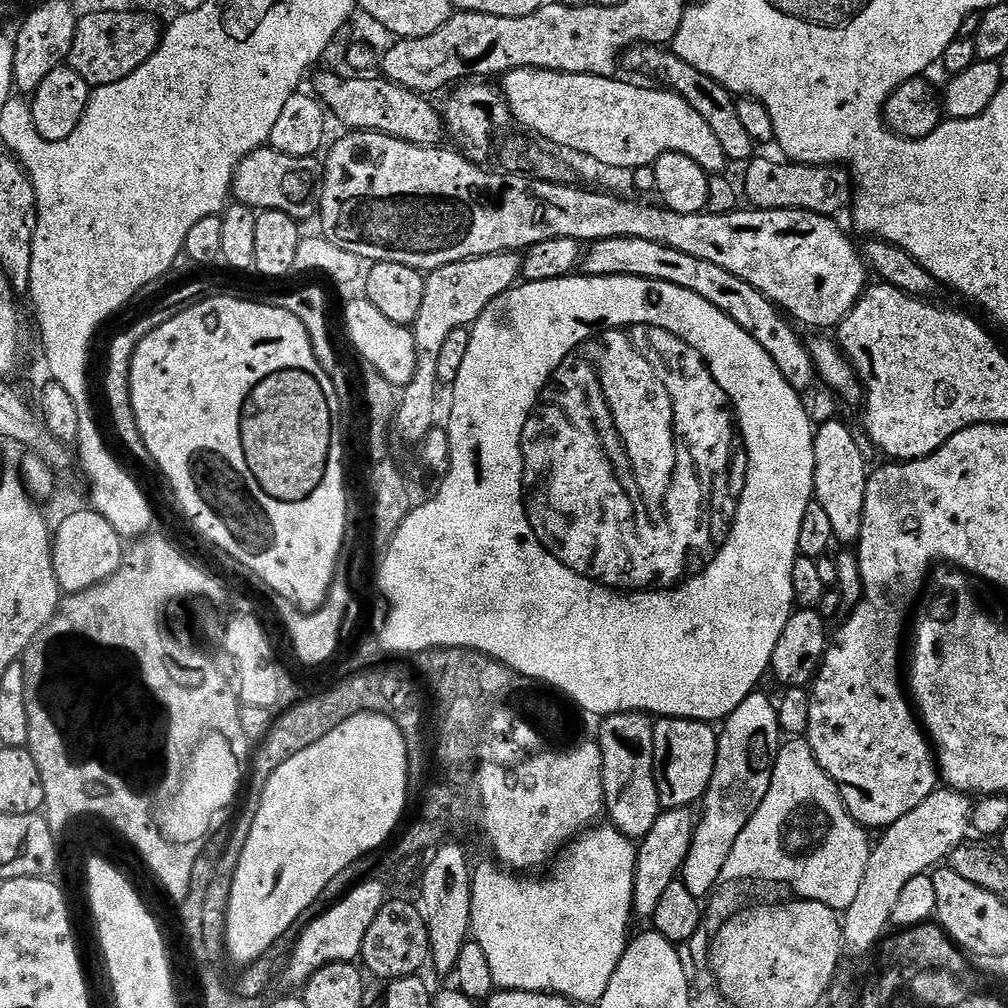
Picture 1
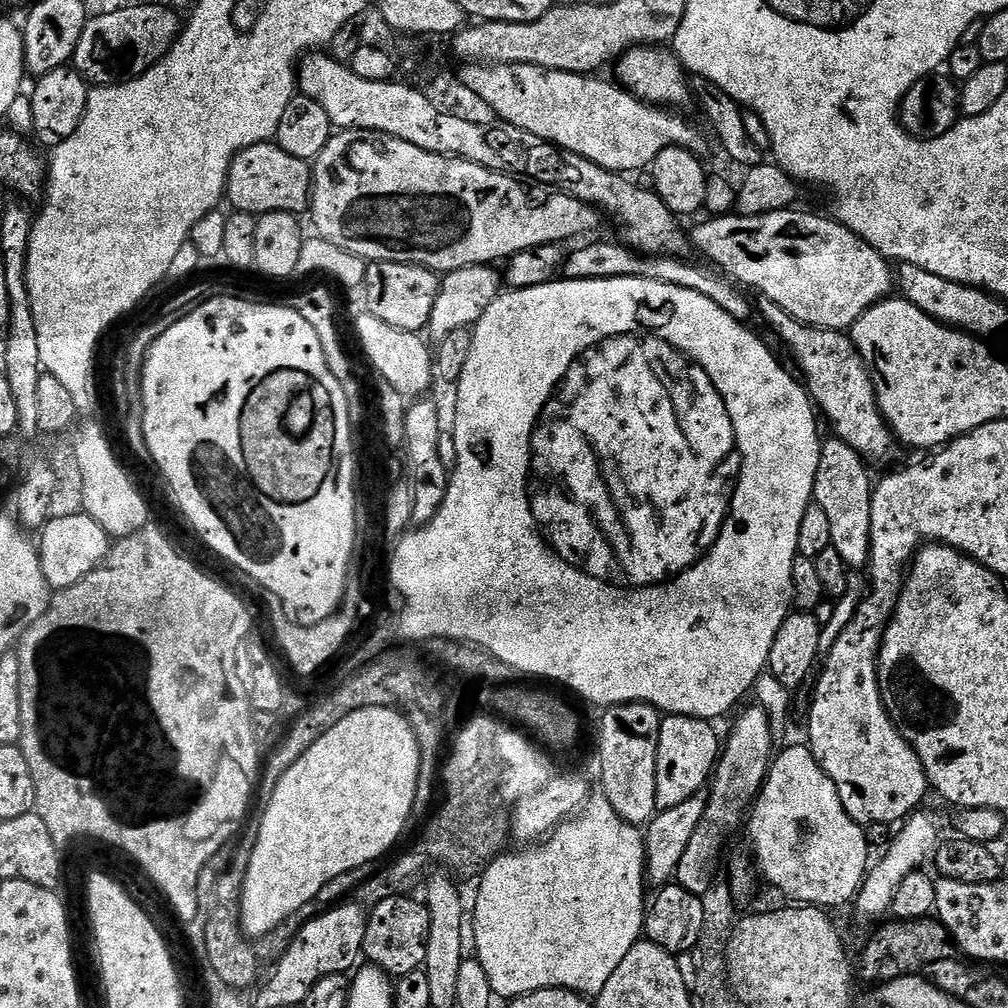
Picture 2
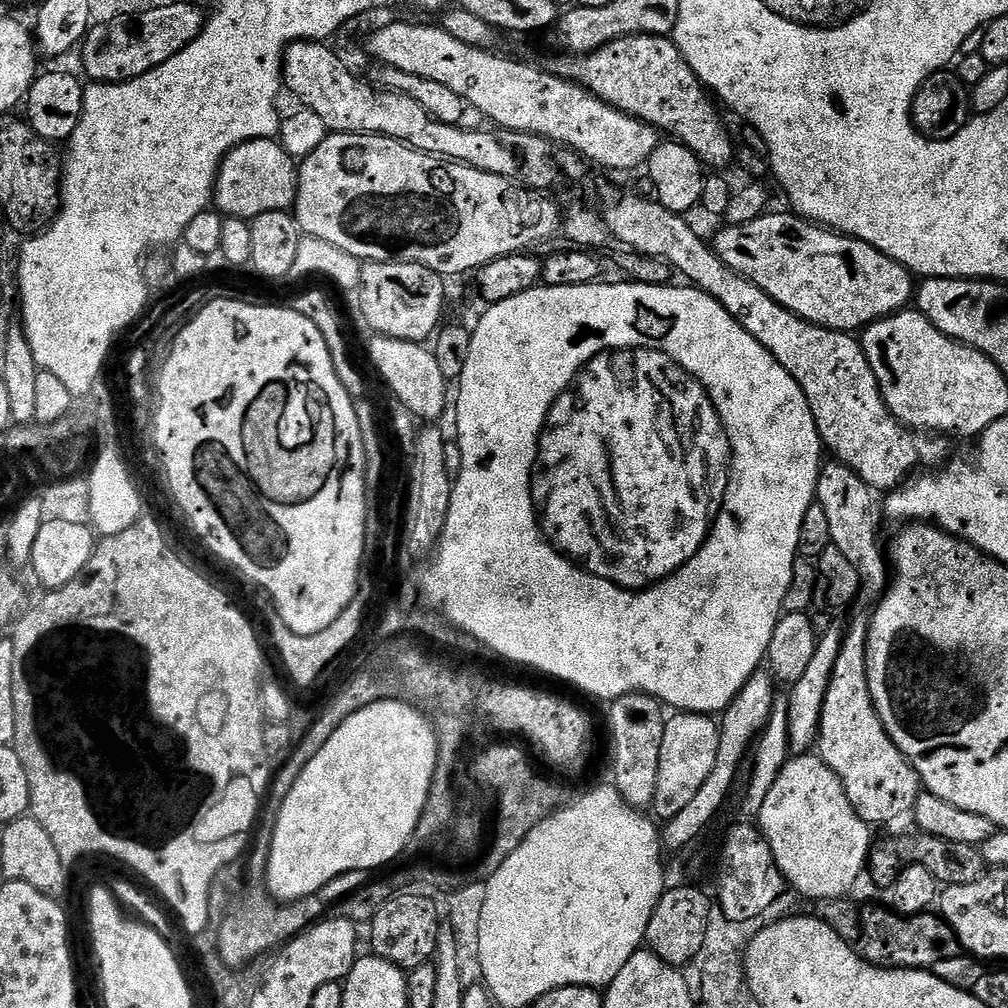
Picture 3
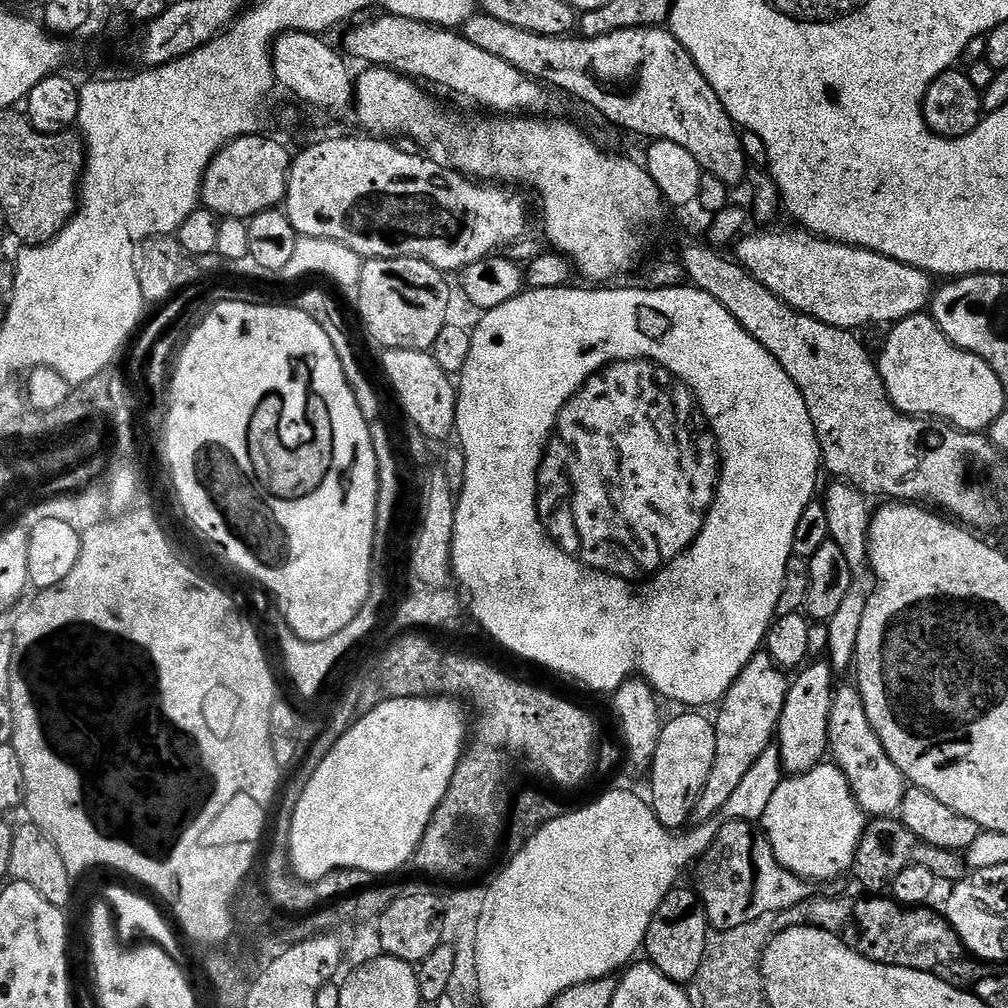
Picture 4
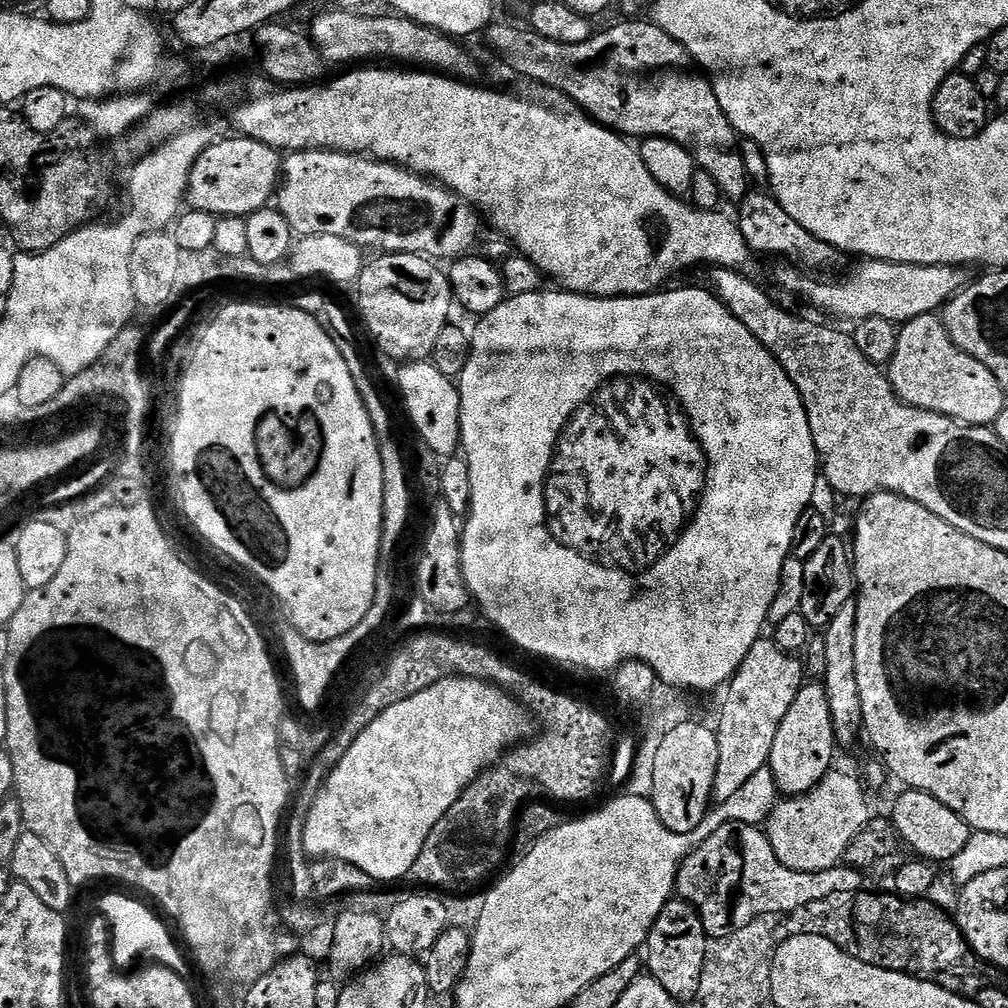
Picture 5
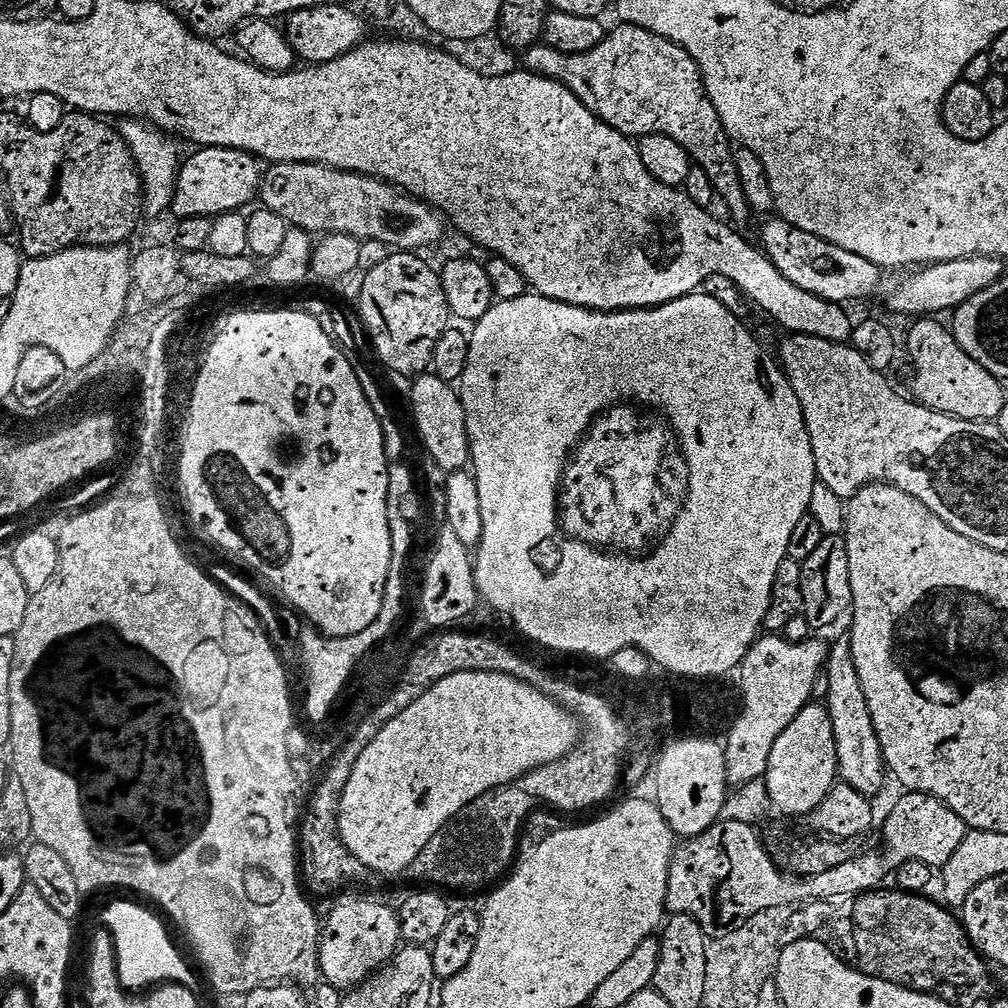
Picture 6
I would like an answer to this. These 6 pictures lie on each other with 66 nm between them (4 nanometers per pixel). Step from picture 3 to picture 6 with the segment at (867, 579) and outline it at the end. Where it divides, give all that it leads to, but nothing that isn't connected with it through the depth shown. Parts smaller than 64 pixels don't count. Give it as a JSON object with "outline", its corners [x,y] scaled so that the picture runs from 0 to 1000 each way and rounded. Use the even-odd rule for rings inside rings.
{"outline":[[[837,633],[829,640],[827,638],[824,640],[819,660],[819,679],[820,675],[819,701],[827,724],[832,773],[847,784],[851,784],[851,788],[869,792],[869,789],[876,784],[877,777],[883,774],[883,767],[881,759],[877,756],[871,728],[867,724],[867,712],[863,712],[863,700],[859,700],[859,688],[855,685],[855,676],[851,674],[851,665],[847,661],[844,634]]]}

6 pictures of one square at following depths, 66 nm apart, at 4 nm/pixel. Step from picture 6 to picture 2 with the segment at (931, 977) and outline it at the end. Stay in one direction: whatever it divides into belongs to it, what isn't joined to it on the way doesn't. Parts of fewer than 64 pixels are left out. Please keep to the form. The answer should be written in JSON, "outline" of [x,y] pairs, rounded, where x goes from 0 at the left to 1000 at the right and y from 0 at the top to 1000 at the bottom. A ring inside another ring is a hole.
{"outline":[[[885,911],[874,916],[869,923],[869,926],[866,924],[862,928],[861,937],[856,947],[852,949],[852,971],[854,968],[857,972],[885,972],[885,974],[889,974],[895,968],[908,968],[916,965],[927,954],[935,954],[936,951],[949,951],[948,934],[944,932],[942,923],[938,923],[938,919],[932,911],[920,913]]]}

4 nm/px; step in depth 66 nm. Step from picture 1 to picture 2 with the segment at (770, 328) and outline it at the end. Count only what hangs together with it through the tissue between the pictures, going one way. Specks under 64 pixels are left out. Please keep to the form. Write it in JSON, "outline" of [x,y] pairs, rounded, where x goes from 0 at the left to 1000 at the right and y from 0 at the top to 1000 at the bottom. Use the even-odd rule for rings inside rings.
{"outline":[[[591,238],[588,242],[579,242],[561,253],[558,274],[562,278],[600,278],[618,274],[645,276],[649,280],[661,280],[665,284],[688,288],[696,292],[696,296],[704,296],[704,300],[716,304],[716,308],[720,308],[720,312],[724,312],[729,317],[742,319],[742,316],[748,313],[748,302],[737,294],[739,291],[727,279],[697,261],[683,261],[687,260],[673,254],[641,254],[630,250],[618,240],[610,242],[607,238]]]}

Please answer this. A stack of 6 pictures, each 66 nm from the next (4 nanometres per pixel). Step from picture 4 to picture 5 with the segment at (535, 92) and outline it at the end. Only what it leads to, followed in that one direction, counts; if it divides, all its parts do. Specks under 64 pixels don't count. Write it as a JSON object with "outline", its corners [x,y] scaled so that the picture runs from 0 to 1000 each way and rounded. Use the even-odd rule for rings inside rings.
{"outline":[[[332,10],[333,12],[321,12],[318,16],[313,16],[310,20],[310,28],[308,27],[308,35],[310,38],[310,45],[317,51],[317,57],[321,60],[322,64],[329,65],[329,63],[345,63],[341,65],[349,65],[354,62],[377,62],[377,60],[382,56],[382,61],[385,62],[396,62],[401,65],[416,65],[421,69],[432,69],[438,73],[443,73],[449,77],[455,77],[461,81],[468,81],[473,78],[472,74],[475,73],[476,67],[472,64],[472,60],[467,56],[466,53],[463,52],[462,49],[459,48],[459,43],[453,42],[447,36],[441,36],[440,33],[436,32],[435,30],[431,30],[430,28],[425,28],[421,24],[413,24],[409,20],[405,20],[402,16],[396,14],[384,14],[385,16],[357,16],[356,11],[353,10]]]}

